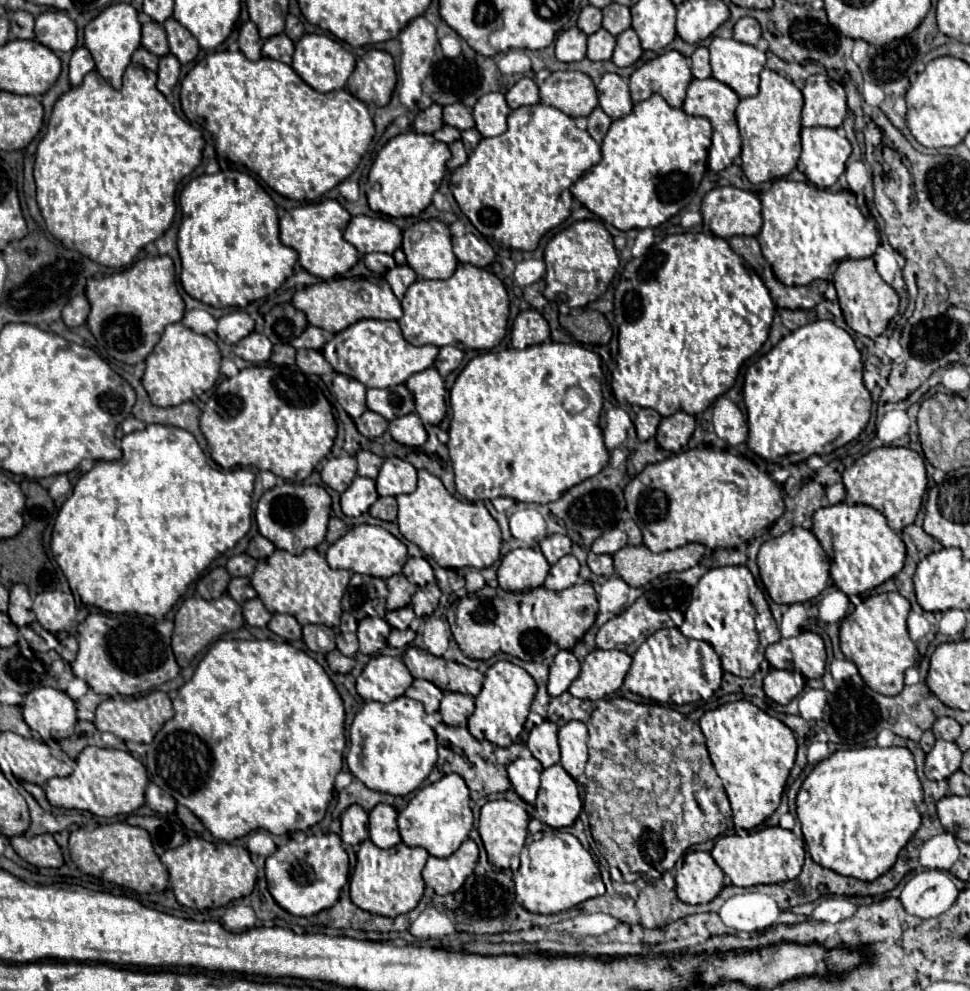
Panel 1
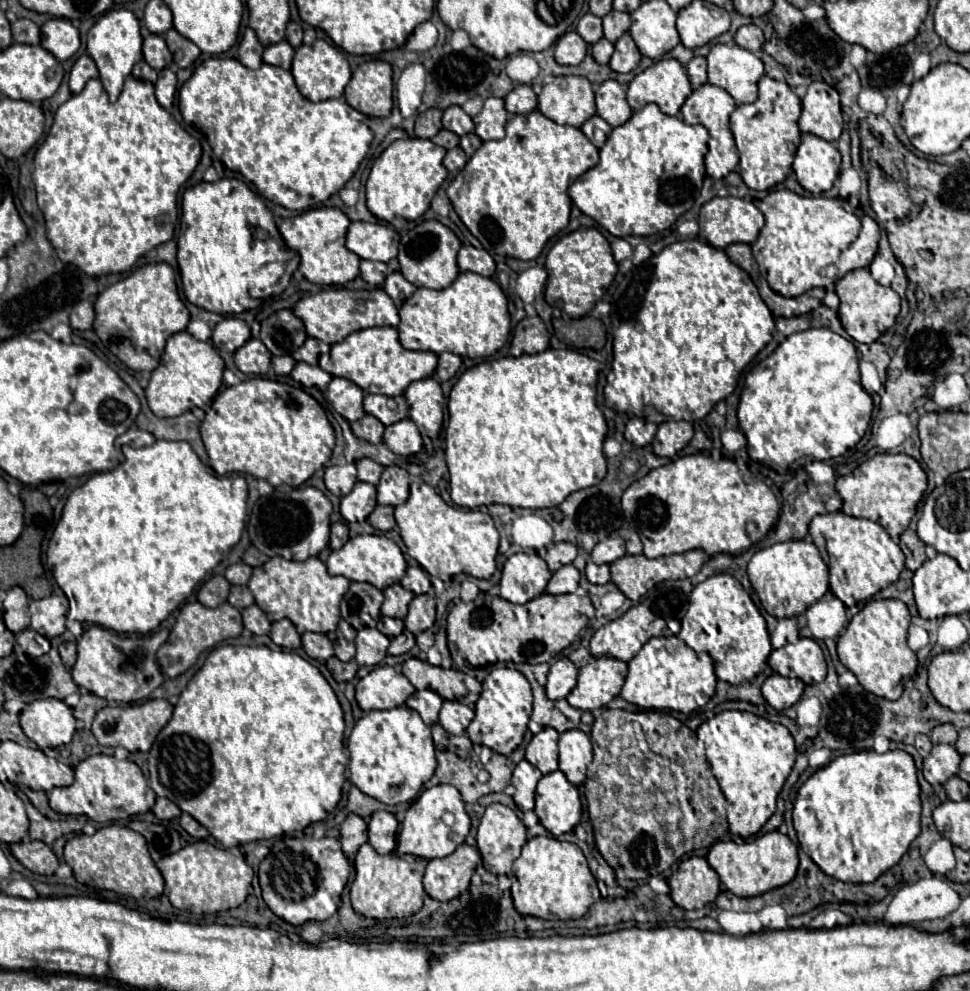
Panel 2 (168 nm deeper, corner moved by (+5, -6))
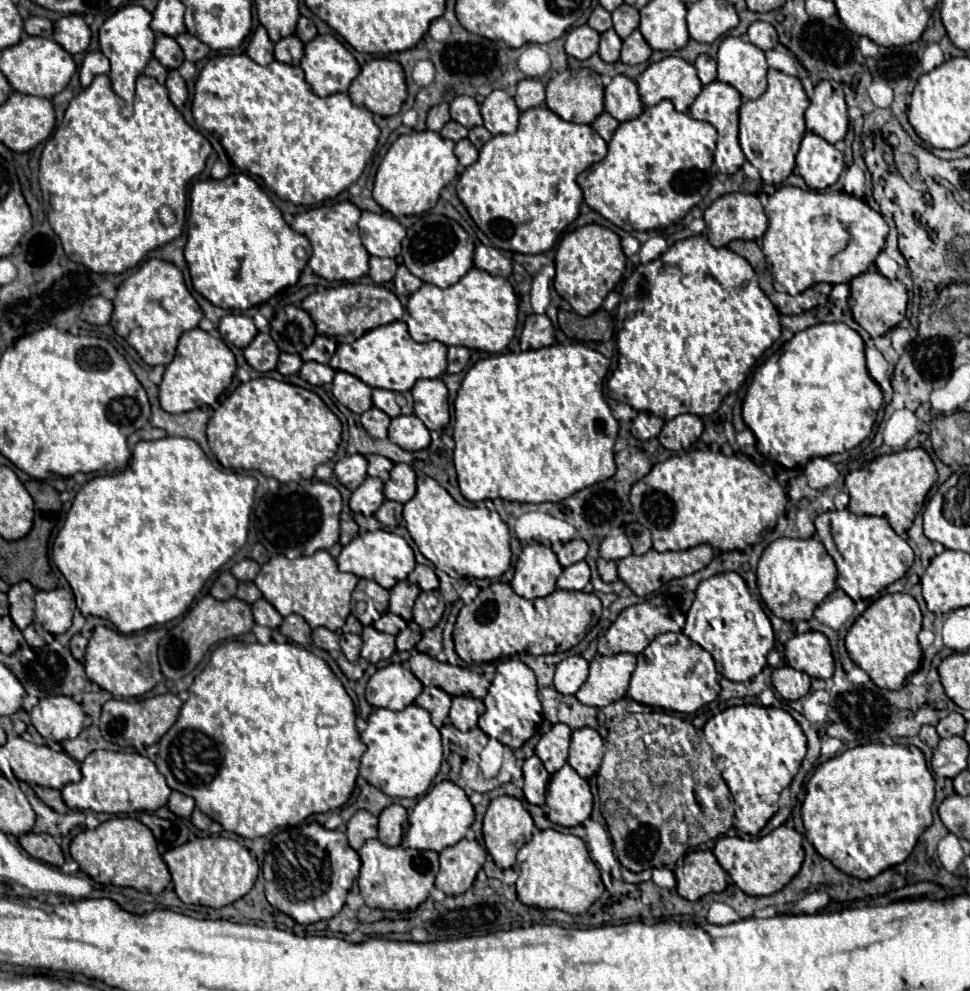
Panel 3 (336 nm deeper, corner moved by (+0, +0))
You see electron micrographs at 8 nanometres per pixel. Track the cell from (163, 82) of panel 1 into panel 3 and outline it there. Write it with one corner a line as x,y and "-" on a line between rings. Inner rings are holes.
169,70
169,76
167,76
167,82
165,82
167,90
169,90
169,98
171,102
181,108
187,100
187,86
185,86
185,80
181,78
181,74
177,70

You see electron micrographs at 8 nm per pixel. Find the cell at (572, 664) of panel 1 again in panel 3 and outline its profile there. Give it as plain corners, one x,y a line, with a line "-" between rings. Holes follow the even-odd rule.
567,656
557,664
555,688
561,694
575,694
587,680
589,664
583,656

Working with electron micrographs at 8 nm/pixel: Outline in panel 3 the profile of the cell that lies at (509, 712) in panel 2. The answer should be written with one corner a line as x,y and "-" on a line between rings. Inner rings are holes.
505,660
497,664
495,678
483,698
485,714
479,718
479,728
509,748
521,748
541,724
541,702
537,696
537,680
521,660

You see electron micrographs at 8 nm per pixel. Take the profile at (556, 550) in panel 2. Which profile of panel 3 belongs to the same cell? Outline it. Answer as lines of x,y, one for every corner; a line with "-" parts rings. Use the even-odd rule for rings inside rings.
575,538
567,544
563,544
561,550
557,552
557,558
559,558
561,566
571,566
571,564
583,560
585,556
587,556
587,544
581,538

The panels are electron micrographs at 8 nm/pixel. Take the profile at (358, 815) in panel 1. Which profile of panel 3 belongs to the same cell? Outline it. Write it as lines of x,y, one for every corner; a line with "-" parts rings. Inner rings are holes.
355,812
355,816
347,822
347,838
353,850
359,850
365,840
377,836
377,818
371,812

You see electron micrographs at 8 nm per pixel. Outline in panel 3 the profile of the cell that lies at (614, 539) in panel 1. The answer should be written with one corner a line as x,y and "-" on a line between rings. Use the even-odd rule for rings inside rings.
613,534
613,536
607,536
603,542
601,542
601,548
599,548
599,554
601,558
605,560
621,560
625,556
631,554
631,544
627,540
625,534

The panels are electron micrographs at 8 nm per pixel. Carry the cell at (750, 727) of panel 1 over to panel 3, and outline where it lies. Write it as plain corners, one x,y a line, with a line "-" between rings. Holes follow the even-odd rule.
747,704
731,706
709,718
703,732
713,748
713,760
733,794
735,828
757,834
779,810
779,792
791,784
805,758
807,740
801,726
785,710

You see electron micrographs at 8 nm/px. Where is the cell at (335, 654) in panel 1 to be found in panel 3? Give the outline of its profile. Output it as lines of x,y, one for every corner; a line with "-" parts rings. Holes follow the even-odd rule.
343,654
337,658
337,664
339,664
339,668
341,668
341,672
347,676
347,678
351,678
351,680
357,680
357,678
361,678
361,674
365,672
365,666
367,666
367,662
365,660
357,660
357,662
349,662

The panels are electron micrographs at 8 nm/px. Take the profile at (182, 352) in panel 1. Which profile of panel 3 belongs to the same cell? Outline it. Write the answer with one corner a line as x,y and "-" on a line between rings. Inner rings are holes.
193,328
179,338
179,346
173,362
165,368
159,384
159,402
165,412
181,414
197,408
199,404
215,406
221,394
229,388
235,374
235,356
221,338
215,338
201,328

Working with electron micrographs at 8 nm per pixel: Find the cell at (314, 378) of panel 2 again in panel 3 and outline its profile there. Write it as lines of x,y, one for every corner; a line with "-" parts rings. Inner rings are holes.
305,362
299,370
299,376
303,380
307,380
309,384
313,386
329,386
333,382
333,376
335,376
335,370
327,364
319,364
319,362

